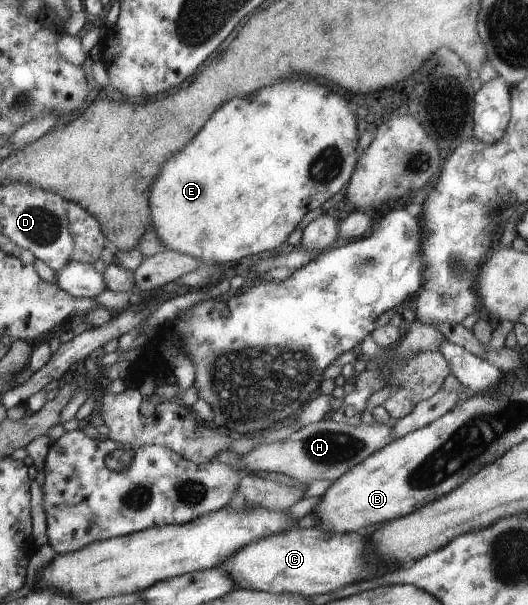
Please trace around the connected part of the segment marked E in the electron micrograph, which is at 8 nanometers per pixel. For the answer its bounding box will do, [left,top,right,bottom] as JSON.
[150,80,358,264]

